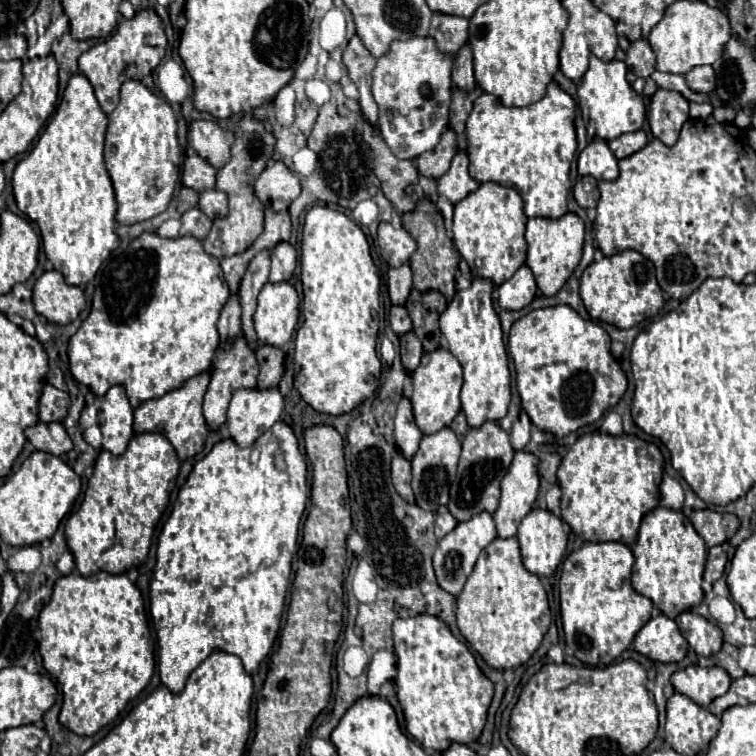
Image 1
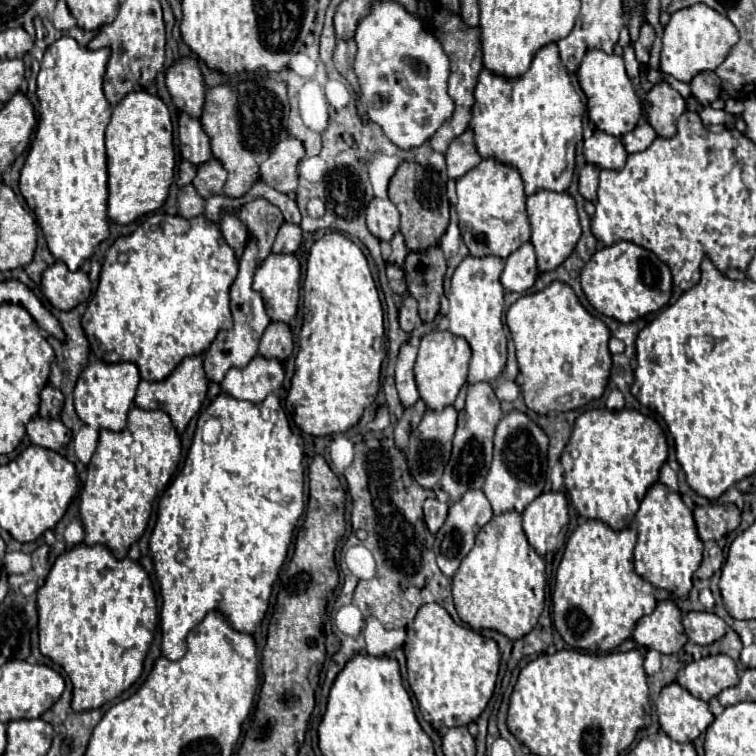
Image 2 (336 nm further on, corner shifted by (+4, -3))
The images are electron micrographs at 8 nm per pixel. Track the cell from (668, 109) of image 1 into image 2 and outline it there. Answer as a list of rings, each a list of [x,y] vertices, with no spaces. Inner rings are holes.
[[[658,82],[646,94],[644,104],[648,122],[656,134],[662,138],[672,138],[676,134],[676,120],[686,110],[684,98],[674,88],[670,88],[670,84]]]

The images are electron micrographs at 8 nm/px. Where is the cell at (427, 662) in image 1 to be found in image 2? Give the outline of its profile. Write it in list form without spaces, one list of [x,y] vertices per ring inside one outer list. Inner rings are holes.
[[[424,604],[408,628],[404,652],[408,682],[424,720],[440,730],[470,724],[480,716],[492,698],[500,666],[500,650],[492,638],[456,624],[440,604]]]

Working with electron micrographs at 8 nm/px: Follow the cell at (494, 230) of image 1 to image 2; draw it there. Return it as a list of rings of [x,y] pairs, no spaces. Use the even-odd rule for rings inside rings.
[[[484,158],[456,182],[456,192],[460,232],[472,256],[508,258],[518,246],[530,240],[526,194],[520,172],[514,166],[508,166],[496,158]]]

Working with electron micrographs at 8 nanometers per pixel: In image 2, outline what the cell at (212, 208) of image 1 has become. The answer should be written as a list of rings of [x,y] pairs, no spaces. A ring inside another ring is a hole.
[[[210,158],[208,162],[198,166],[198,174],[192,180],[194,188],[202,198],[210,198],[212,194],[222,194],[224,182],[226,182],[226,168],[216,158]]]

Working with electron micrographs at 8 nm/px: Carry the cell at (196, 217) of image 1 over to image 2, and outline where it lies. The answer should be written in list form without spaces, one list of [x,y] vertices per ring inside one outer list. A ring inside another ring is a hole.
[[[192,184],[182,186],[178,192],[178,214],[184,218],[194,218],[204,214],[204,204],[206,200],[194,190]]]

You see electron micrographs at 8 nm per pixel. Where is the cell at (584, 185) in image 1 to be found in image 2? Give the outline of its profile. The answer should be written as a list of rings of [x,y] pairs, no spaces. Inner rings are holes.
[[[586,164],[580,170],[580,194],[590,200],[596,202],[596,190],[598,190],[598,176],[600,176],[600,168],[594,164]]]

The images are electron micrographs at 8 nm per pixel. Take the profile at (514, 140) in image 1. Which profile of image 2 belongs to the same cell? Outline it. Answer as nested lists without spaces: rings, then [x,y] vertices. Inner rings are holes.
[[[554,42],[540,48],[528,68],[528,72],[516,80],[508,80],[504,76],[492,74],[490,70],[484,68],[478,78],[474,98],[476,98],[476,104],[472,108],[470,128],[474,130],[476,148],[482,158],[496,158],[504,164],[518,168],[528,196],[538,190],[554,190],[554,192],[568,190],[572,176],[574,176],[574,166],[576,166],[574,134],[582,132],[582,116],[584,116],[586,108],[580,100],[580,94],[572,86],[566,66],[562,66],[562,62],[560,62],[558,46]]]

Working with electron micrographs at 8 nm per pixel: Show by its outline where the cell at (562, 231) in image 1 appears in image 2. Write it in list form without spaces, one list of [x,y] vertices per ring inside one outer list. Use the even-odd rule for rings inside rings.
[[[538,190],[532,196],[528,196],[528,218],[532,226],[532,244],[538,256],[538,270],[548,272],[558,268],[576,248],[576,242],[580,240],[580,232],[582,232],[574,198],[568,192]]]

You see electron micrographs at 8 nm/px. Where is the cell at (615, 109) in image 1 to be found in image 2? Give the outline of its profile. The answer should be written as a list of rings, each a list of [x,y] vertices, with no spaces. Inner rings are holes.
[[[588,50],[578,68],[578,82],[588,98],[588,116],[600,130],[604,130],[606,134],[612,134],[616,138],[634,130],[634,126],[642,114],[642,104],[624,70],[622,56],[606,54],[602,50]]]

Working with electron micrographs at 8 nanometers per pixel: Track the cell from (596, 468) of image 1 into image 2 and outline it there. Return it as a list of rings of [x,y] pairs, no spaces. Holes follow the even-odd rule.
[[[622,408],[622,410],[586,410],[582,412],[576,422],[572,436],[568,440],[568,446],[565,447],[560,462],[564,464],[564,486],[570,496],[570,502],[578,510],[580,516],[584,518],[596,518],[606,522],[614,530],[624,530],[628,528],[630,520],[634,518],[646,490],[658,482],[658,472],[660,466],[668,458],[668,444],[662,426],[650,418],[644,416],[638,410]]]

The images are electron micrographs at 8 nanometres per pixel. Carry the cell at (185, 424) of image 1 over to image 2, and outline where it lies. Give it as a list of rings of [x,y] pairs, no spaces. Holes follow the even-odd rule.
[[[188,356],[176,366],[176,370],[168,378],[160,380],[160,382],[142,380],[138,386],[134,404],[144,410],[164,410],[172,418],[176,430],[182,434],[184,428],[188,426],[188,422],[192,420],[192,416],[198,414],[198,410],[206,398],[206,390],[208,390],[208,380],[206,380],[206,374],[202,368],[202,356]]]

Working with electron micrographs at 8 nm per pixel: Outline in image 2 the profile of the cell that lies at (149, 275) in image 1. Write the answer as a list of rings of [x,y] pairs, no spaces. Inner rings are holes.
[[[148,216],[136,232],[130,236],[120,236],[106,252],[100,284],[82,318],[82,328],[92,352],[106,362],[134,362],[140,368],[142,380],[164,380],[186,356],[206,352],[220,330],[230,330],[232,314],[228,290],[236,278],[236,272],[238,260],[234,250],[226,246],[218,224],[210,222],[206,216]]]

